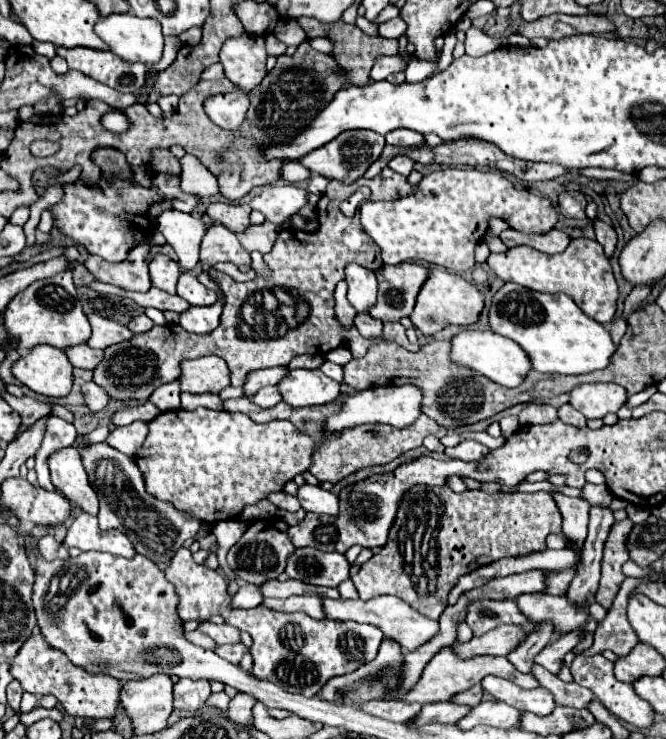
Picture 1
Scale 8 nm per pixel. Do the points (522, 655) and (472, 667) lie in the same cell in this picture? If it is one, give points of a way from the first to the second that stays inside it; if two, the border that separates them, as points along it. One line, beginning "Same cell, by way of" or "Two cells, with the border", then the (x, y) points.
Two cells, with the border (507, 657), (509, 659), (509, 662), (511, 662), (511, 664), (515, 666), (517, 670), (520, 670), (524, 673), (530, 673)

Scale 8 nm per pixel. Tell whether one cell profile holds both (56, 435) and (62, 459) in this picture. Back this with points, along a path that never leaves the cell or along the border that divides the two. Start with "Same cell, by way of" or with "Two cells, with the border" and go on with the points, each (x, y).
Two cells, with the border (56, 491), (56, 486), (52, 485), (51, 482), (47, 458), (55, 450), (63, 450), (67, 446), (74, 446)

